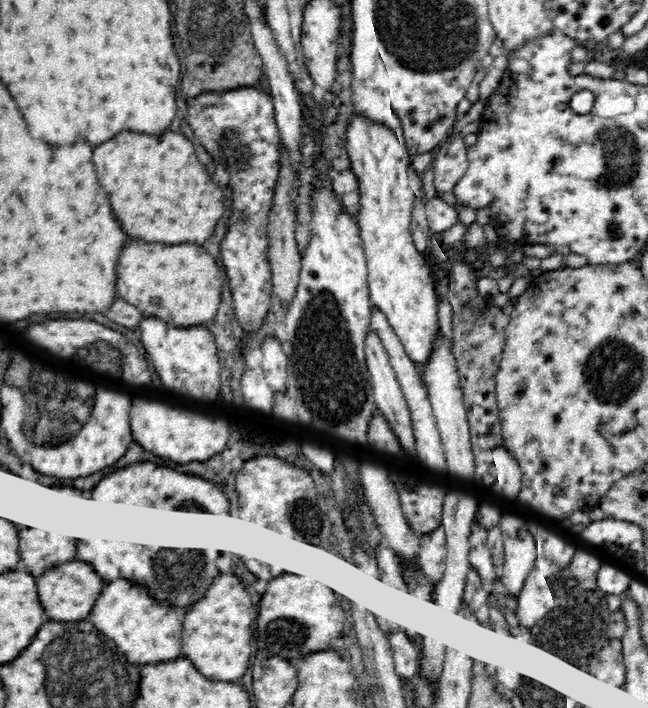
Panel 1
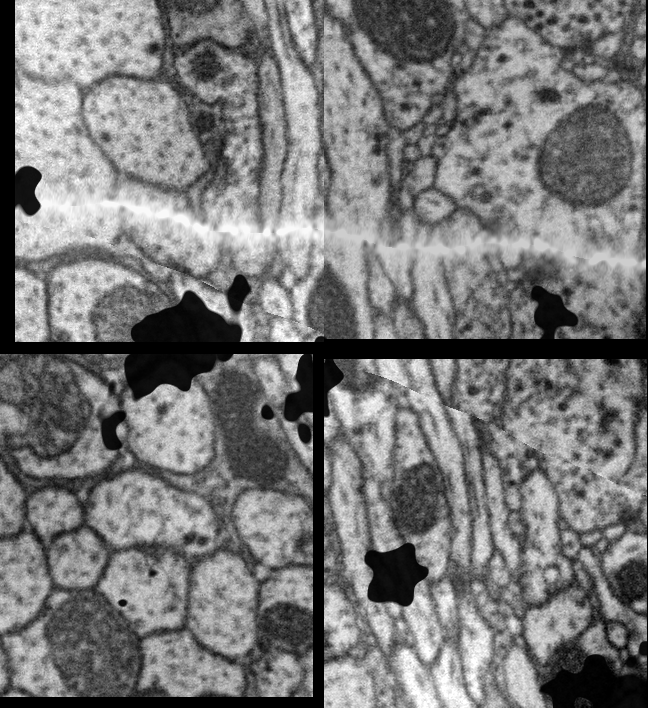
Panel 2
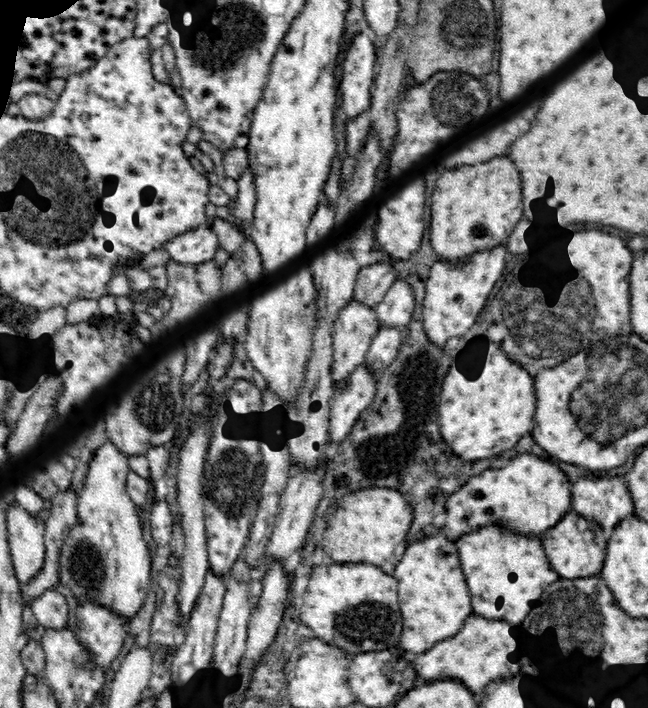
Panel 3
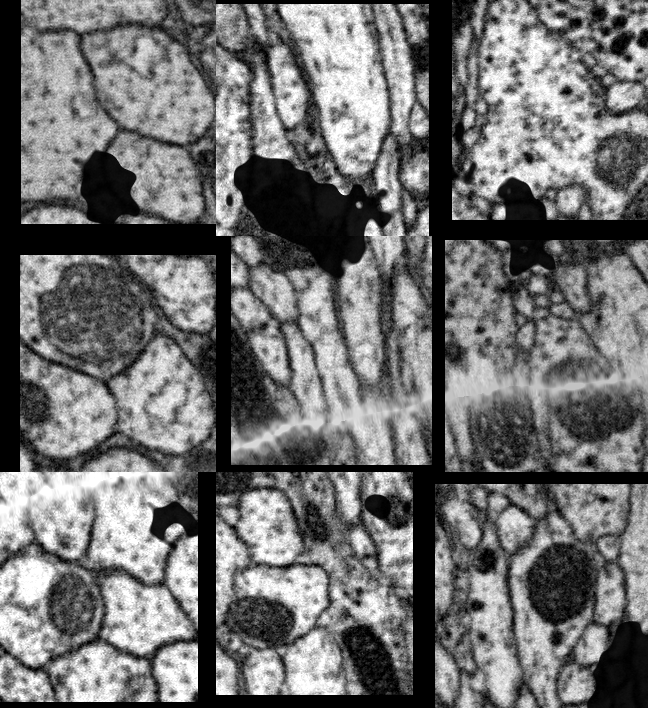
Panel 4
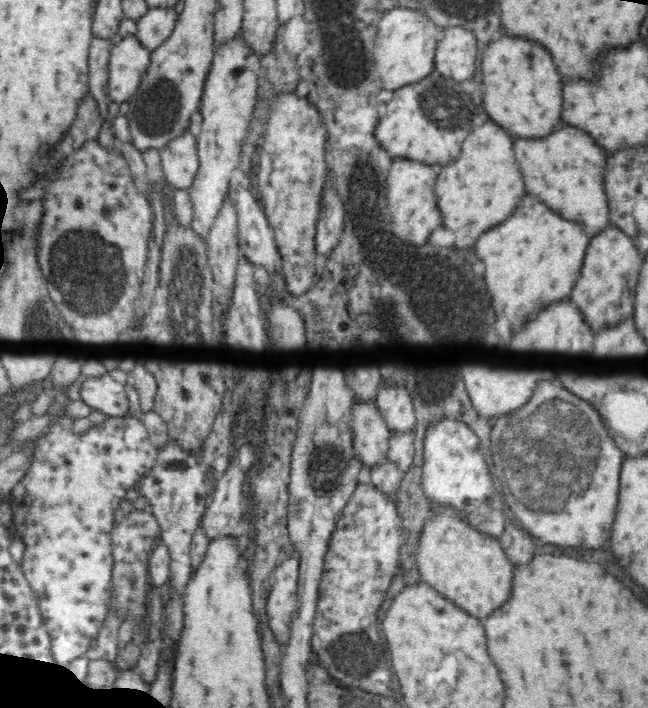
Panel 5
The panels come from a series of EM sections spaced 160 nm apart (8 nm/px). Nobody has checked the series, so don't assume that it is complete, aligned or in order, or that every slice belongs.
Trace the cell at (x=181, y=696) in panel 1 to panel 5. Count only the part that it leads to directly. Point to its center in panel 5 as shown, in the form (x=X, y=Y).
(x=565, y=168)

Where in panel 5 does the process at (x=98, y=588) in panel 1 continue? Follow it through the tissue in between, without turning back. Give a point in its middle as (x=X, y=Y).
(x=604, y=288)

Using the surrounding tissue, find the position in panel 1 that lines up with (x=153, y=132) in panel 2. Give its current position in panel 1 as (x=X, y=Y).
(x=163, y=171)

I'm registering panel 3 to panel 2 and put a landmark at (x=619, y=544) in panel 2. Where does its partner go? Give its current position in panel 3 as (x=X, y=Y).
(x=29, y=506)

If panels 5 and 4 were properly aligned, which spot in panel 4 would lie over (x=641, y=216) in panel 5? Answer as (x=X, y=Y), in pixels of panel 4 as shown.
(x=43, y=569)

